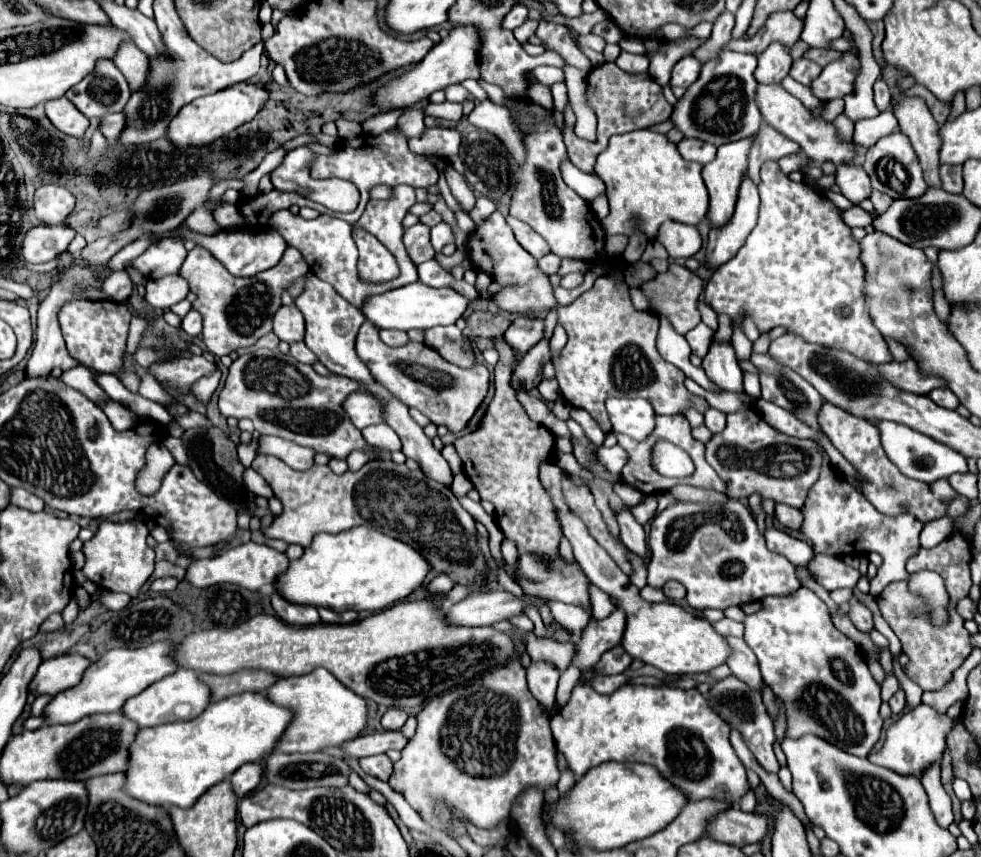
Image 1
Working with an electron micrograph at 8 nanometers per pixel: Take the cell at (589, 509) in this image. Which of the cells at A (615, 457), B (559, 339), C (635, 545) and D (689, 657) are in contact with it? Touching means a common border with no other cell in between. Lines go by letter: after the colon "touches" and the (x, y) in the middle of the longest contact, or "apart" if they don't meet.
A: apart
B: apart
C: touches (624, 545)
D: touches (587, 529)

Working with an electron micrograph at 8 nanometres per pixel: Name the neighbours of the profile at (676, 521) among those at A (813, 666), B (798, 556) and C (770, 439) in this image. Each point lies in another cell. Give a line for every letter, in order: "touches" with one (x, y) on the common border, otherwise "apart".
A: touches (782, 596)
B: touches (777, 552)
C: touches (736, 499)

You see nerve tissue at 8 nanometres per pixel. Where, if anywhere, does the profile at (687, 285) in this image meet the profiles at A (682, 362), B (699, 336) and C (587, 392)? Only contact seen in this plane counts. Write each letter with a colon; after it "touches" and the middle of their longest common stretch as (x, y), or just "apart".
A: touches (671, 325)
B: touches (692, 327)
C: touches (654, 312)

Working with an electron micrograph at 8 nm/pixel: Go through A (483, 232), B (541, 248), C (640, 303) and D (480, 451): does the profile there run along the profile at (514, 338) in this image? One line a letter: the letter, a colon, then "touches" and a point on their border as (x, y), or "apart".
A: touches (524, 315)
B: apart
C: apart
D: touches (508, 343)

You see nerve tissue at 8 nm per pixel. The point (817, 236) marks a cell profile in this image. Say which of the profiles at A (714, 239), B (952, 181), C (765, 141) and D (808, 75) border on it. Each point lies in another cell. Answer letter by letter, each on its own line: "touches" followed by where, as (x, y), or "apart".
A: touches (749, 232)
B: apart
C: touches (761, 166)
D: apart

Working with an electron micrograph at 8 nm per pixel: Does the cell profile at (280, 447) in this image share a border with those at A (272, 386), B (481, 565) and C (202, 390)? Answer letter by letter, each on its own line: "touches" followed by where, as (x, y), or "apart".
A: touches (291, 441)
B: touches (286, 463)
C: apart

